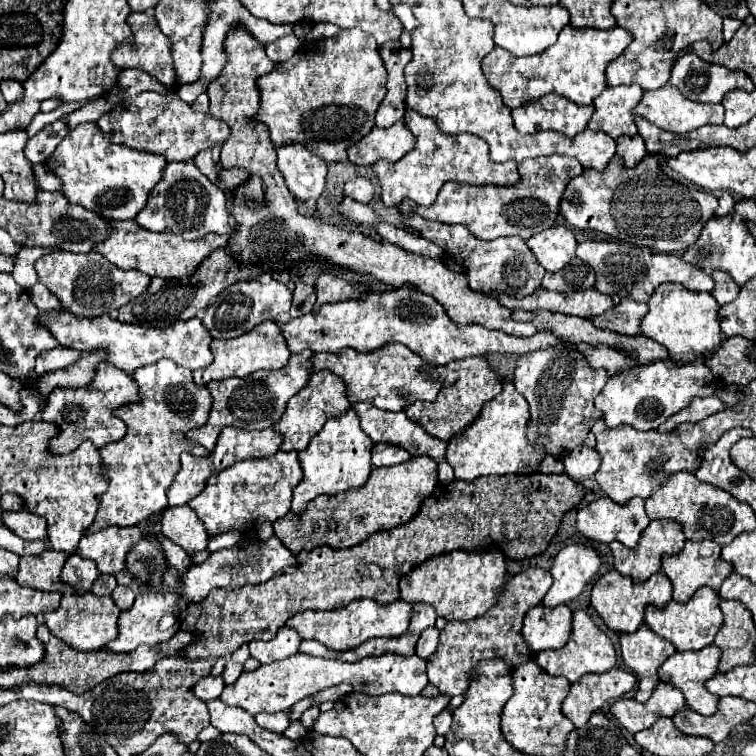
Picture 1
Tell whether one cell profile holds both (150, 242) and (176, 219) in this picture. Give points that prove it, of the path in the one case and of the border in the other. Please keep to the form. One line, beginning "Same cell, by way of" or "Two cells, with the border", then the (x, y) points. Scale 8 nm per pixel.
Two cells, with the border (135, 220), (140, 227), (148, 229), (148, 231), (164, 232), (170, 230), (172, 233), (177, 233), (187, 240), (200, 239), (204, 235), (214, 233)

